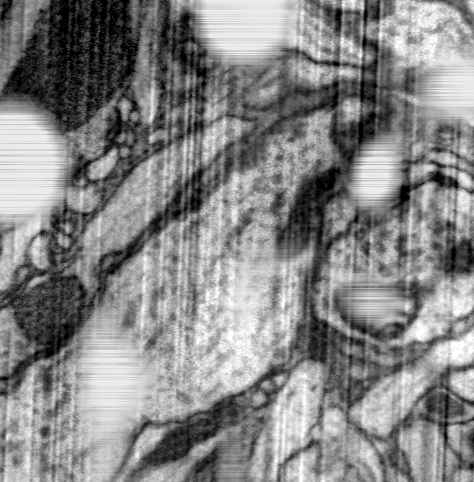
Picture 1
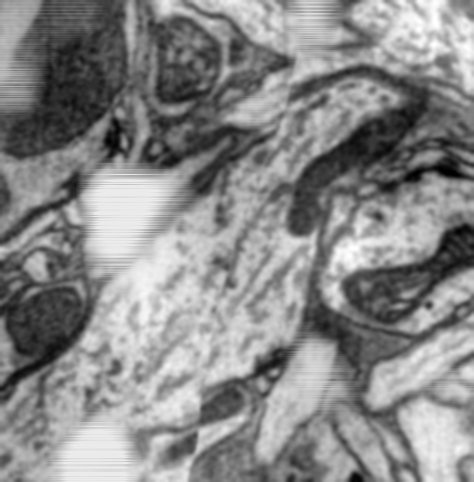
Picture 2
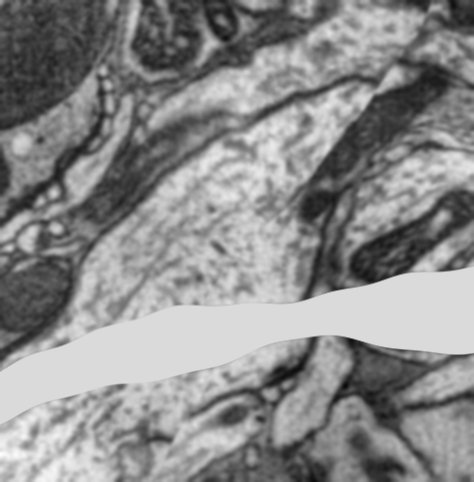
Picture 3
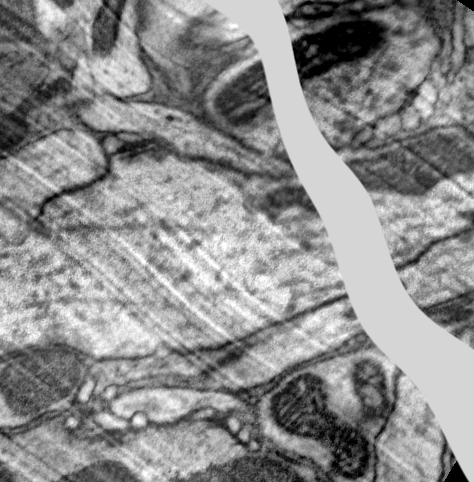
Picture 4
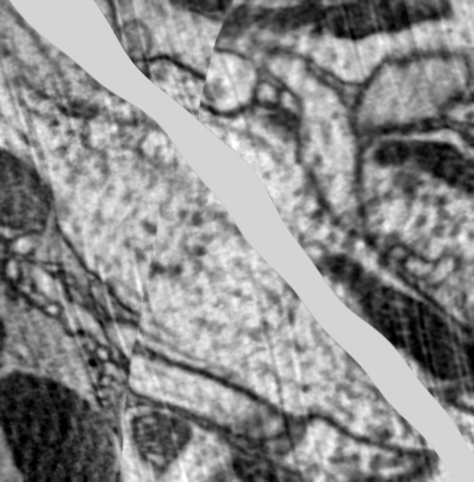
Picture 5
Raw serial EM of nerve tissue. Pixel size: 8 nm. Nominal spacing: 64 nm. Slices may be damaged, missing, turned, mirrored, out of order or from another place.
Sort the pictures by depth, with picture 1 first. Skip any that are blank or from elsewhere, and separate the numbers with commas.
1, 2, 3, 4, 5

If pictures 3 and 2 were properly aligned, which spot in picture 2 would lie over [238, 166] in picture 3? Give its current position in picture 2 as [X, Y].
[245, 178]

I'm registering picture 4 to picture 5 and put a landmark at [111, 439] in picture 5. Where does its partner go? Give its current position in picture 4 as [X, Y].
[283, 471]

